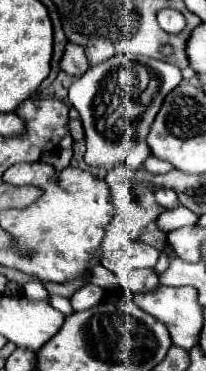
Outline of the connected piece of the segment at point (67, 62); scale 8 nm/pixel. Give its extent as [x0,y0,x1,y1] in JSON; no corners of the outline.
[60,43,88,77]

